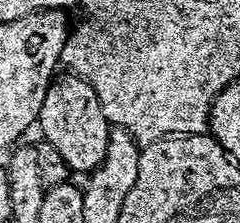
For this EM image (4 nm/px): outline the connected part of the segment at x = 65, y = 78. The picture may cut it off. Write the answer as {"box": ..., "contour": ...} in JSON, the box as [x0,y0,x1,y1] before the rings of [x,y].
{"box":[37,73,111,172],"contour":[[[60,73],[45,92],[45,104],[41,104],[37,130],[61,152],[72,171],[90,172],[105,160],[105,148],[109,144],[111,130],[107,126],[107,114],[99,103],[100,91],[97,86],[95,91],[94,81],[90,77],[84,77],[82,73],[67,73],[69,74]]]}

